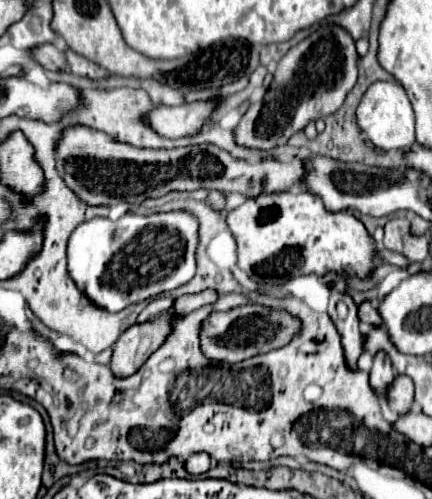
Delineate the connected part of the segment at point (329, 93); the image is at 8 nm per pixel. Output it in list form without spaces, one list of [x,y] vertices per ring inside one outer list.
[[[336,25],[316,27],[308,39],[300,41],[280,59],[274,83],[266,91],[264,99],[252,103],[236,125],[236,143],[248,149],[272,149],[284,145],[296,131],[304,129],[308,121],[338,111],[346,93],[356,83],[356,61],[358,53],[354,41],[344,29]]]

